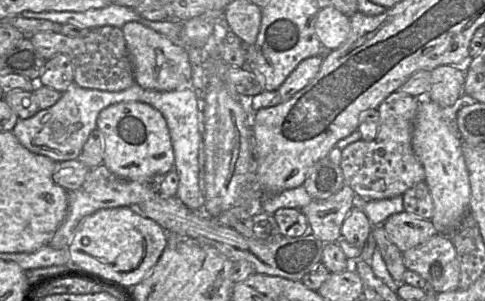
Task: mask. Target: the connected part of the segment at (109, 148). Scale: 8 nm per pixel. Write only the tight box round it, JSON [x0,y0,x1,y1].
[97,102,174,181]

